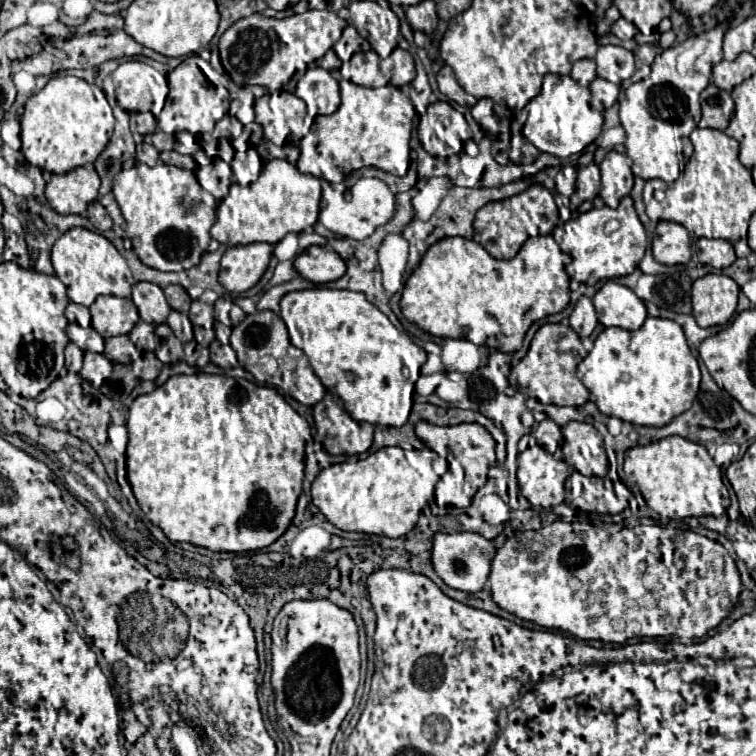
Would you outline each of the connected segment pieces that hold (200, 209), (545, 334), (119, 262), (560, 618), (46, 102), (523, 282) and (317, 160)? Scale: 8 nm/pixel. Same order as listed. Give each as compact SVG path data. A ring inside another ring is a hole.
M163 162L157 166L135 164L115 176L113 196L127 222L125 236L143 264L161 272L179 272L199 264L211 242L209 230L215 222L217 202L209 196L205 204L203 188L191 170Z
M543 324L531 340L527 356L511 370L509 382L515 384L521 394L539 400L541 404L579 408L589 400L589 390L577 378L577 366L585 356L587 350L573 328L567 324Z
M71 228L53 244L53 268L57 278L67 286L71 302L81 306L91 306L97 296L131 296L135 278L127 266L127 260L117 252L117 248L99 232L87 228Z
M561 520L535 532L517 532L507 538L505 544L497 548L487 582L493 602L521 620L535 622L543 628L557 628L581 640L617 644L629 638L657 636L673 636L684 645L692 644L719 626L719 622L733 610L741 592L739 572L727 550L719 542L691 530L635 526L623 528L613 536L588 522Z
M75 76L51 78L39 94L33 94L21 116L21 152L29 164L53 174L67 174L77 166L95 162L113 136L113 112L105 92Z
M553 236L529 238L513 260L493 258L481 244L467 238L445 238L433 244L415 272L407 278L401 312L409 322L415 322L421 330L439 338L465 338L477 346L487 346L499 352L517 352L523 346L523 338L533 322L557 314L569 304L569 276L565 264L571 260L563 254Z
M341 80L341 106L331 116L317 116L311 127L311 131L301 140L301 156L297 160L297 168L303 174L313 174L315 178L325 179L329 182L341 180L342 175L349 174L353 170L359 170L363 166L375 166L385 172L391 172L395 176L405 176L409 168L409 138L411 138L411 126L415 108L409 100L409 96L391 84L383 88L365 88L351 80Z

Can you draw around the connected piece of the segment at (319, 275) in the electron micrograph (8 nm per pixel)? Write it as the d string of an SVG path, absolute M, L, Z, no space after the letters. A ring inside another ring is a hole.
M311 246L295 258L295 270L305 280L311 280L315 284L327 284L339 280L347 272L347 264L337 252L329 248Z

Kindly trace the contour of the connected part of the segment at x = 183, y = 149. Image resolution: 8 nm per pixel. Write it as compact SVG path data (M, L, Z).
M182 131L176 135L173 149L178 153L193 155L199 148L200 145L193 134Z

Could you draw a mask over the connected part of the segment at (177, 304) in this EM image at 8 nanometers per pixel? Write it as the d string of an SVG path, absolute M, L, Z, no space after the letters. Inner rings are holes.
M169 286L163 290L165 292L165 298L169 300L169 306L177 312L187 312L189 306L191 306L191 298L187 294L187 290L183 286Z

